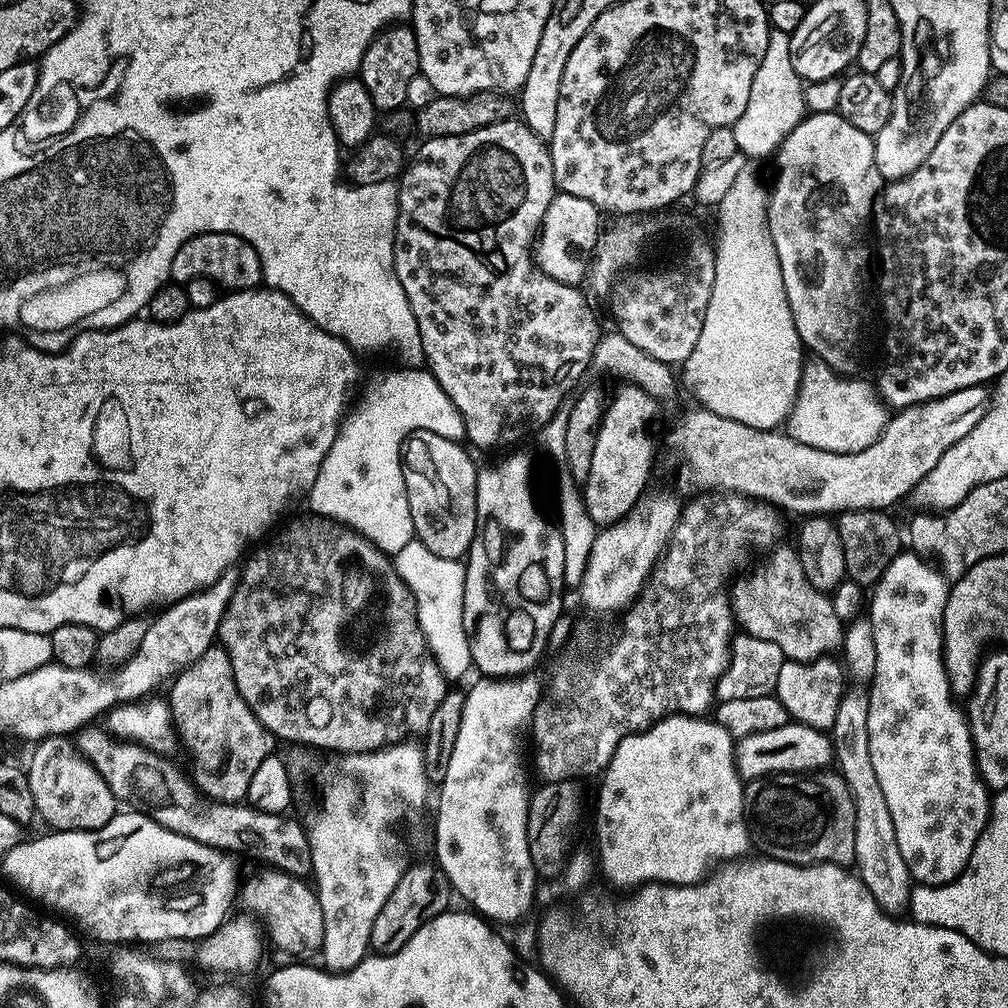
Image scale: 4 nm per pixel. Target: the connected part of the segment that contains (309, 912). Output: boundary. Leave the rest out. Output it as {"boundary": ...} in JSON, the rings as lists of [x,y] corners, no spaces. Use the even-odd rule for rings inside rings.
{"boundary":[[[268,870],[261,880],[253,884],[243,885],[242,892],[248,895],[248,904],[252,908],[261,908],[268,918],[266,932],[272,935],[272,940],[284,952],[289,952],[292,958],[308,958],[308,955],[319,953],[322,946],[322,906],[318,902],[315,891],[308,888],[303,879],[289,876],[287,872]]]}

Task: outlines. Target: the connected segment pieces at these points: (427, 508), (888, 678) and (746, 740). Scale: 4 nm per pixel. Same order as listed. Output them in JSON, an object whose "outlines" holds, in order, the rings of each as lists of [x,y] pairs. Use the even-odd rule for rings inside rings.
{"outlines":[[[[439,434],[429,440],[432,441],[428,444],[428,456],[412,456],[409,460],[407,457],[403,461],[410,518],[414,522],[417,541],[429,536],[428,548],[436,552],[432,553],[435,559],[456,562],[467,557],[468,547],[476,537],[476,478],[469,474],[465,480],[456,480],[456,476],[463,474],[464,464],[459,454],[452,452],[453,441]],[[448,544],[452,548],[448,548]]],[[[904,550],[886,566],[885,572],[881,574],[880,580],[875,583],[870,592],[870,608],[872,604],[870,619],[872,621],[874,650],[876,651],[876,665],[870,681],[870,691],[868,692],[870,762],[874,762],[874,774],[878,774],[878,783],[882,785],[882,794],[888,796],[890,818],[894,818],[898,846],[902,849],[905,857],[914,861],[915,875],[917,877],[924,876],[925,882],[923,881],[923,883],[928,886],[949,884],[951,880],[959,878],[962,870],[968,864],[970,854],[974,850],[982,830],[988,825],[990,811],[990,792],[989,789],[984,787],[984,781],[980,779],[980,774],[976,771],[976,757],[972,754],[972,732],[968,729],[965,713],[961,709],[960,712],[956,709],[957,701],[948,686],[946,670],[944,669],[944,633],[942,625],[949,587],[949,581],[925,557],[917,556],[911,550]]],[[[795,722],[778,726],[778,730],[762,730],[758,734],[739,737],[734,744],[734,755],[736,770],[745,781],[757,780],[759,776],[771,776],[777,772],[812,774],[815,768],[824,768],[834,760],[832,741],[821,729]]]]}

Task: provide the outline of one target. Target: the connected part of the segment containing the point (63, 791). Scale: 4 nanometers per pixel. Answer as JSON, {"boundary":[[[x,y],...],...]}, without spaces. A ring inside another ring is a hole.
{"boundary":[[[47,736],[33,747],[36,749],[26,763],[36,816],[44,819],[49,829],[58,832],[95,832],[116,816],[117,798],[96,768],[78,755],[71,743],[64,743],[68,743],[65,737]]]}

